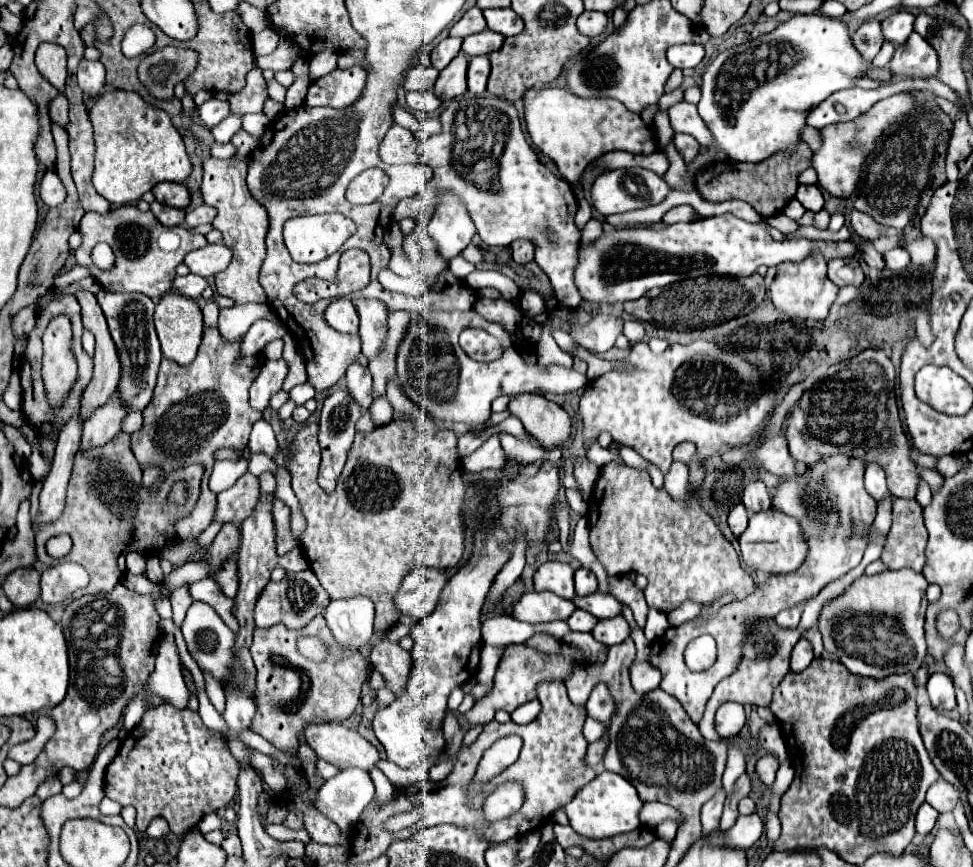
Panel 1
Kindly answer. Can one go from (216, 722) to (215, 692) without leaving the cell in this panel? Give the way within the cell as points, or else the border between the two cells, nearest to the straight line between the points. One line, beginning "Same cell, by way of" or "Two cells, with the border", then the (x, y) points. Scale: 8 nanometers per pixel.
Two cells, with the border (206, 690), (211, 706), (216, 708), (218, 713), (222, 714)

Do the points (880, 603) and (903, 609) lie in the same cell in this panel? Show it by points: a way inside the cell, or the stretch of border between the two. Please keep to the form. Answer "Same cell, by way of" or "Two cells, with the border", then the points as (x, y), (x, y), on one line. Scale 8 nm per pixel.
Same cell, by way of (891, 609)

